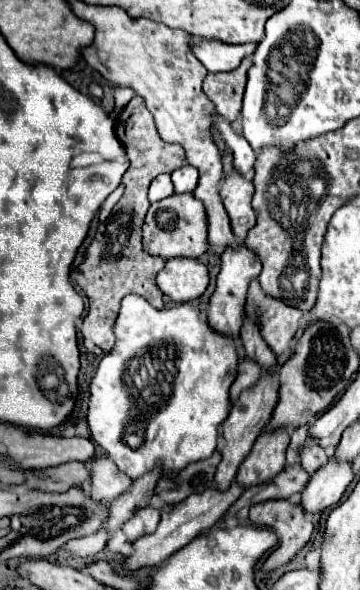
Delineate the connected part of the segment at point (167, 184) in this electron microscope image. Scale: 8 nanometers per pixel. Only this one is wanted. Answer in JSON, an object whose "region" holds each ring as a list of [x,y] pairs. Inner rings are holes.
{"region":[[[158,175],[150,185],[148,199],[154,203],[154,201],[162,201],[164,197],[170,197],[172,193],[174,193],[174,187],[170,181],[170,175]]]}

